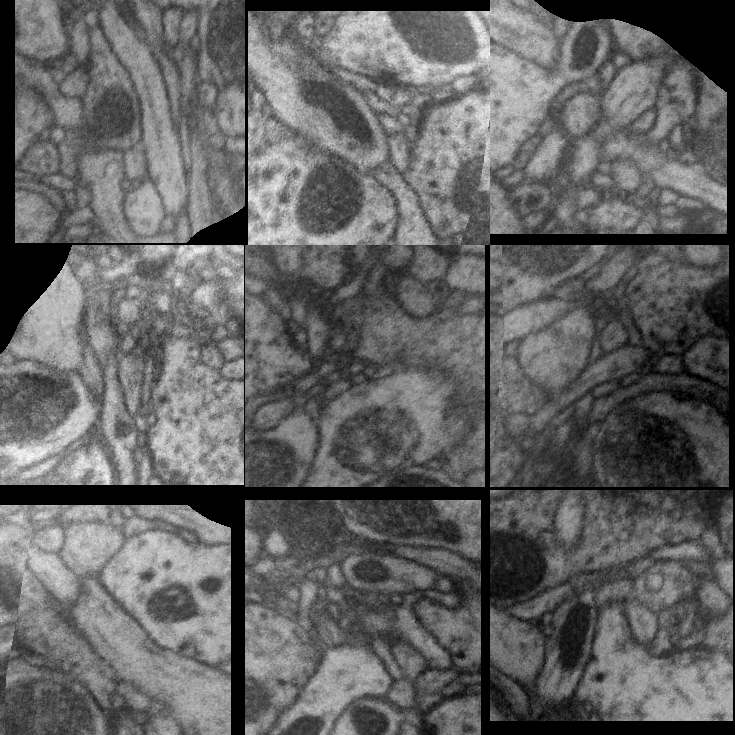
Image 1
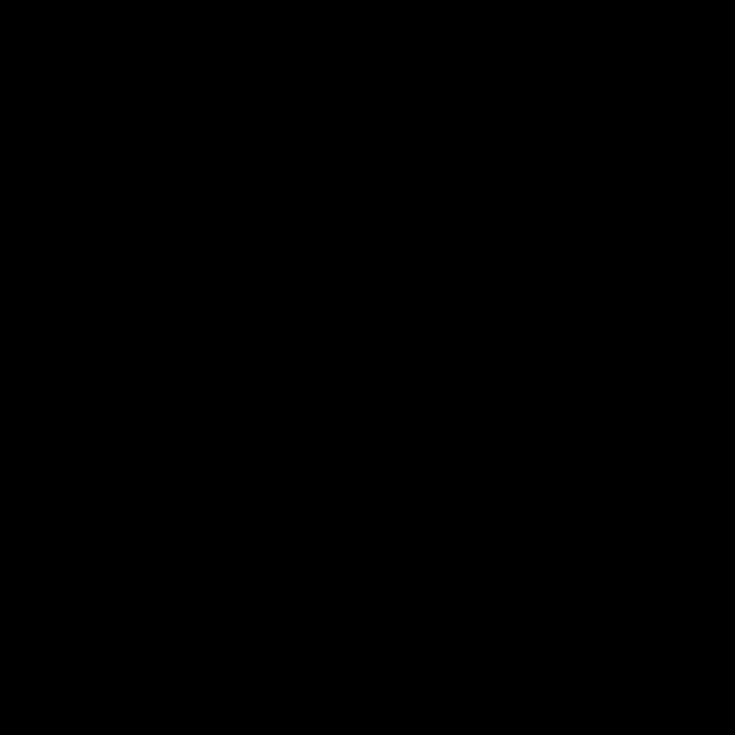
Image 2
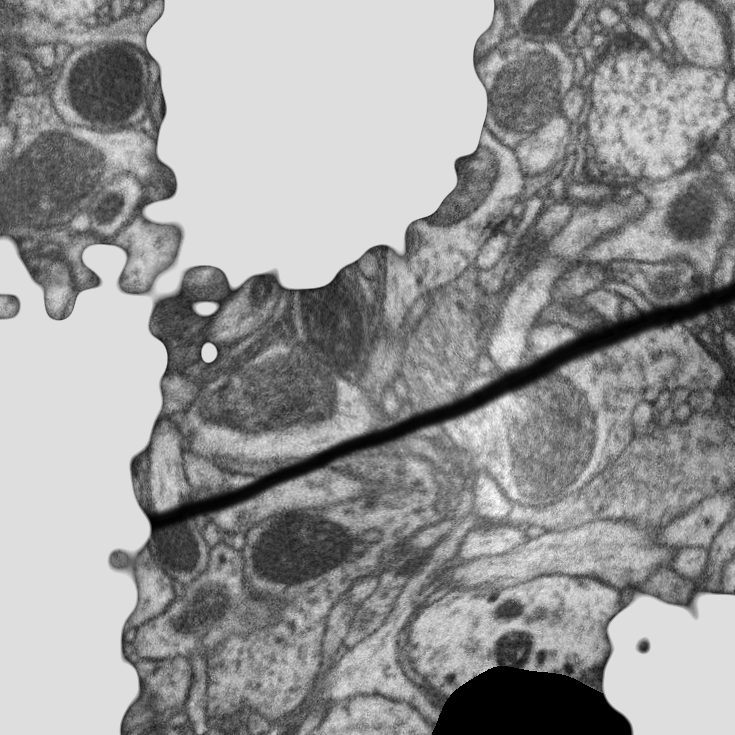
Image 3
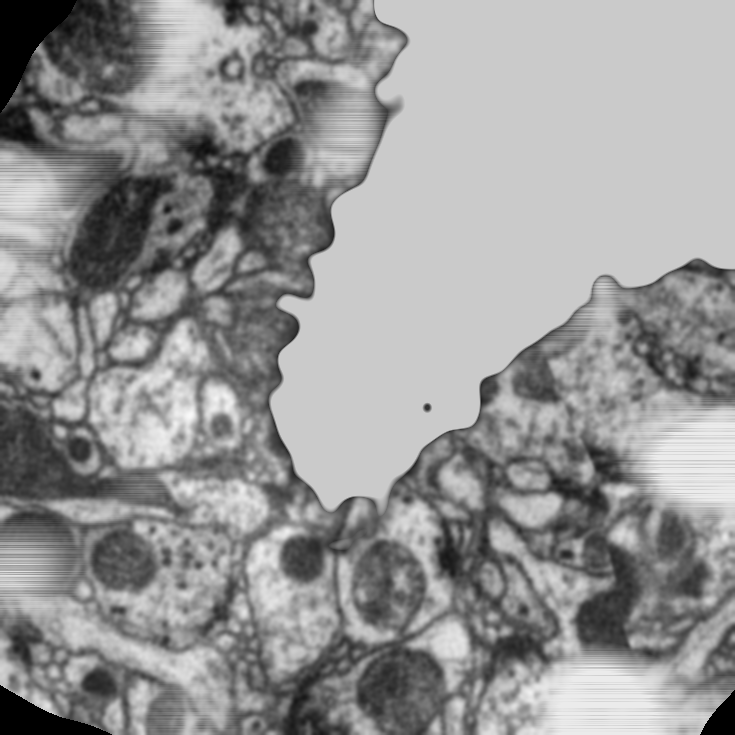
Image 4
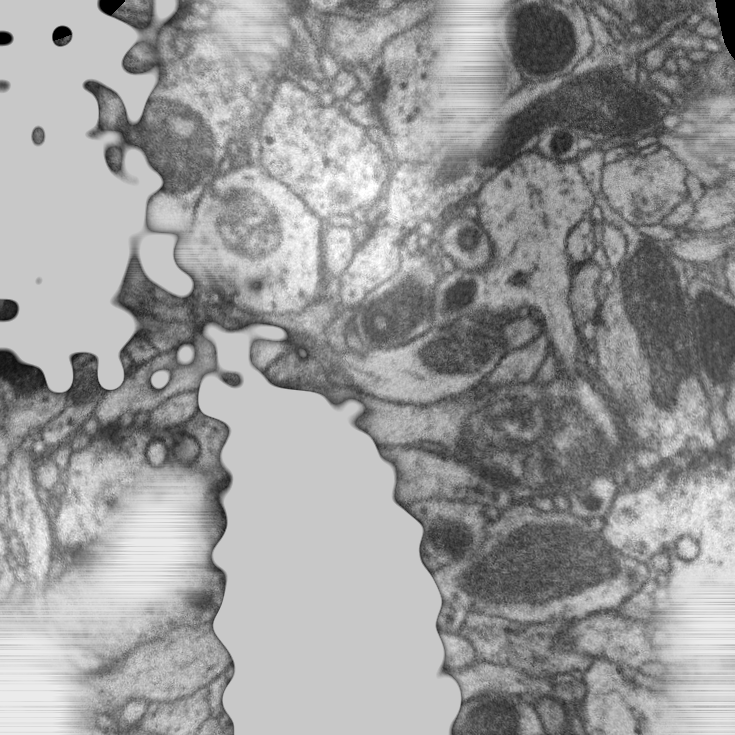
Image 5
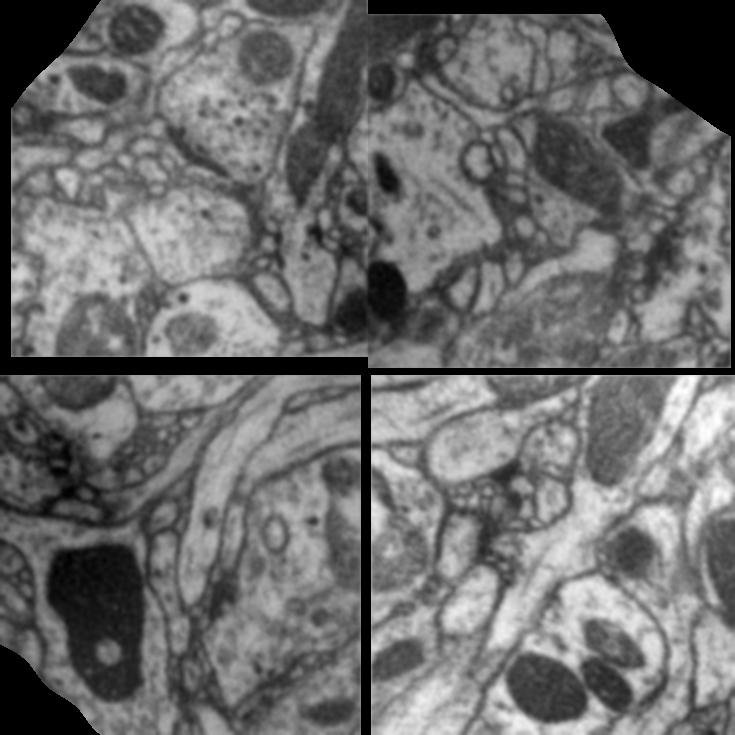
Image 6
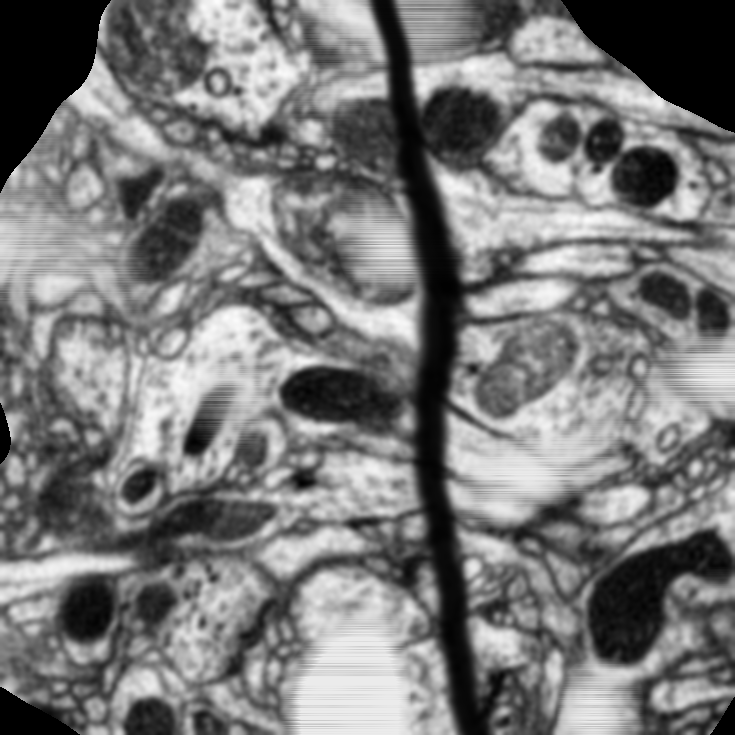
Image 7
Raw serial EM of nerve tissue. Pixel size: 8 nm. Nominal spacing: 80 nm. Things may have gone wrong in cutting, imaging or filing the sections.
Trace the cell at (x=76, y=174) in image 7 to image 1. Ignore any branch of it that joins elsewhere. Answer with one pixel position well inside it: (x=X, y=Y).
(x=143, y=209)

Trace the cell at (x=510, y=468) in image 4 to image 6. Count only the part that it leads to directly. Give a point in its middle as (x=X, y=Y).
(x=233, y=540)

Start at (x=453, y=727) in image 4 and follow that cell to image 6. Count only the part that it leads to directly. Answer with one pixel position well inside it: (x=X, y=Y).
(x=1, y=398)

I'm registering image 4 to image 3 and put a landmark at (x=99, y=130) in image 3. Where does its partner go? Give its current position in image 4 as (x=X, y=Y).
(x=39, y=508)

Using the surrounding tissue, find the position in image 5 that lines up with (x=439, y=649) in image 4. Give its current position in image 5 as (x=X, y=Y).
(x=170, y=201)

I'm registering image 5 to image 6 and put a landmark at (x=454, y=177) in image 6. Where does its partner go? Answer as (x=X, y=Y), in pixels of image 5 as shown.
(x=561, y=245)

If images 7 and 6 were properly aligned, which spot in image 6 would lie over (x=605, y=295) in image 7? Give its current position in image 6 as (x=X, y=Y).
(x=413, y=616)

